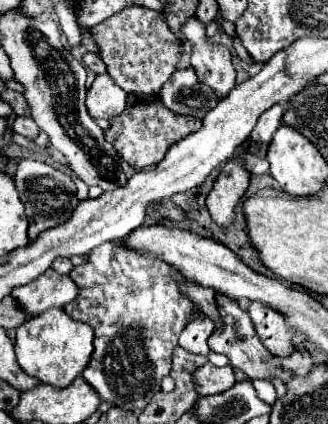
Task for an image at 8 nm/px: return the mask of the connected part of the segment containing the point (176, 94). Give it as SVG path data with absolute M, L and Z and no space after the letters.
M192 68L176 70L162 86L158 96L162 104L174 114L194 116L198 120L202 120L218 104L214 90L202 86Z

